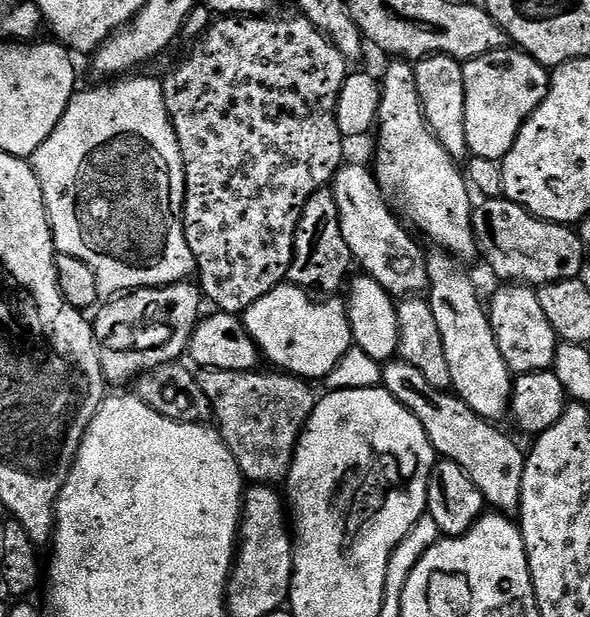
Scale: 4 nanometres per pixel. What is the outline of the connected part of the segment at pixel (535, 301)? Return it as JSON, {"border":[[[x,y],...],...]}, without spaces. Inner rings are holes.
{"border":[[[508,282],[489,299],[486,304],[488,321],[492,323],[494,338],[502,358],[506,358],[509,373],[547,372],[556,363],[558,337],[554,326],[550,326],[546,313],[542,311],[537,289],[519,282]]]}

